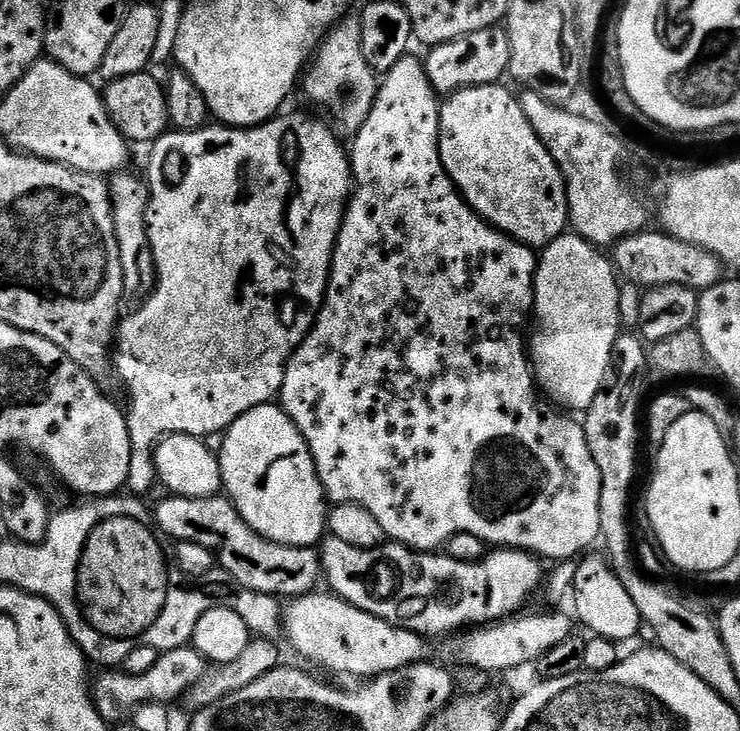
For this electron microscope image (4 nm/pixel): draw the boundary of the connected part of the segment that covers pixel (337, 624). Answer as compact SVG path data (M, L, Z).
M323 591L297 596L283 605L283 635L286 640L288 636L293 650L305 656L310 663L329 668L332 672L346 672L358 677L358 680L369 680L382 673L396 672L408 665L427 663L432 659L448 666L464 664L484 672L504 672L539 660L547 650L558 646L574 632L573 619L564 614L521 615L469 631L464 638L460 637L464 635L453 635L439 643L442 645L432 652L433 643L427 637L395 627L376 615L358 610L339 596Z

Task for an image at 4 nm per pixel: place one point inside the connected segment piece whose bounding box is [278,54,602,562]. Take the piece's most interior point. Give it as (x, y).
(414, 392)

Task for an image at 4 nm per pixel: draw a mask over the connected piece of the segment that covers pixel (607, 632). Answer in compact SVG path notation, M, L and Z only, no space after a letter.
M603 555L587 556L576 564L576 577L572 583L574 596L576 592L575 619L580 619L589 628L592 636L601 636L613 642L632 639L635 641L642 621L633 599L627 594L622 582L612 572L609 561Z

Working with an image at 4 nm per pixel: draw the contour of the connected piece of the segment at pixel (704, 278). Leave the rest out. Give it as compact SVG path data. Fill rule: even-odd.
M645 230L635 232L617 241L610 252L615 271L629 284L635 284L641 290L658 286L686 286L693 290L703 290L720 283L722 265L714 254L682 242L663 230Z

